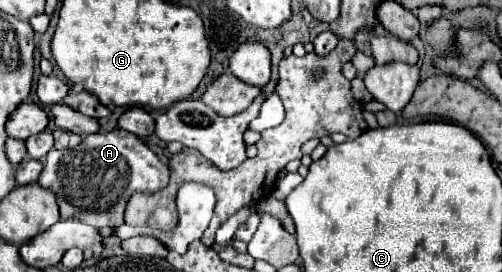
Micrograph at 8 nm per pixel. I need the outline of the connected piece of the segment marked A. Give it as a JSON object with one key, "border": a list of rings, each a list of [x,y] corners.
{"border":[[[121,128],[111,132],[87,134],[81,144],[69,150],[51,150],[45,156],[45,166],[39,184],[57,194],[61,218],[79,218],[81,222],[103,228],[123,224],[123,212],[133,192],[157,192],[169,182],[169,168],[159,156],[141,142],[135,134]]]}

